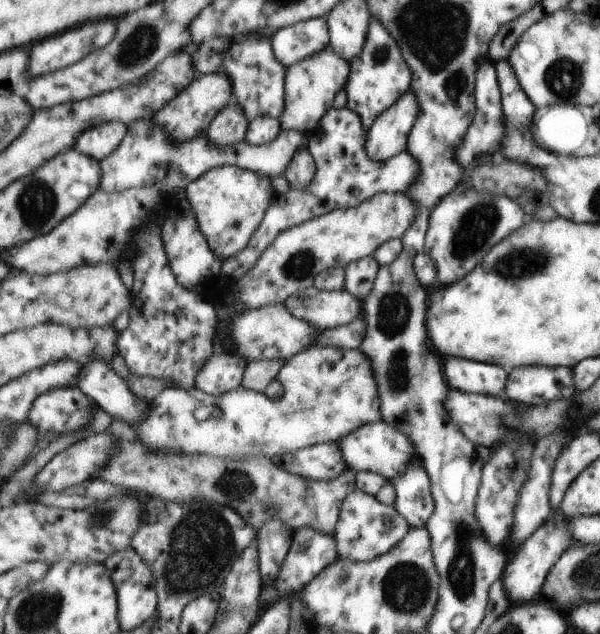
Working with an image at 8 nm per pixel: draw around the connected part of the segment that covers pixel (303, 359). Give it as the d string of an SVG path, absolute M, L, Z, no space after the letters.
M335 346L310 347L308 351L285 360L276 380L284 388L280 404L270 400L266 394L246 390L244 385L234 392L228 392L226 396L204 394L202 390L196 389L170 388L156 397L149 417L132 426L137 430L138 436L142 436L142 442L158 452L180 454L180 450L184 450L186 454L210 454L218 458L246 456L254 452L254 456L264 454L272 458L276 454L300 451L312 444L328 441L340 443L352 431L384 420L373 364L362 349L346 349L344 352L343 348Z

